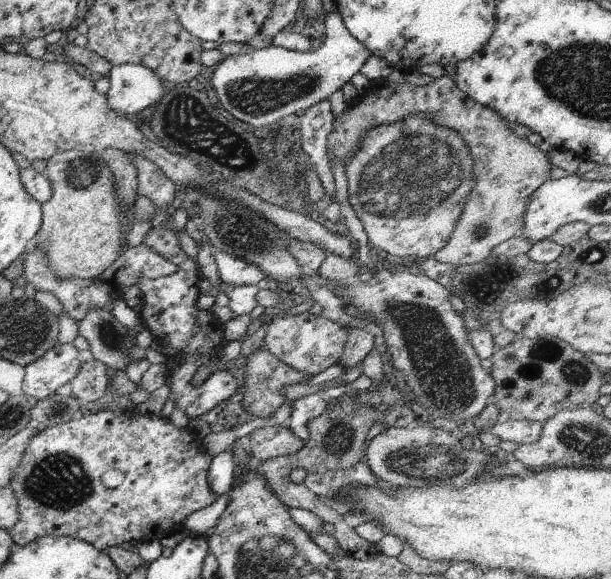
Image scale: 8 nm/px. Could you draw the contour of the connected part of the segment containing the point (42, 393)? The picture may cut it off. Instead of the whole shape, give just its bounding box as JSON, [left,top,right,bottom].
[21,343,84,400]

